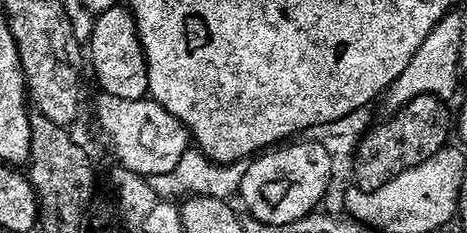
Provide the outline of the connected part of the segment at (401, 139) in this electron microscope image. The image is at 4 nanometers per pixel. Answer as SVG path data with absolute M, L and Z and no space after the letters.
M426 93L398 106L388 121L368 128L355 148L354 188L381 187L389 183L389 179L401 175L401 171L417 167L422 161L430 161L435 153L440 152L447 141L447 109L443 105L446 104L440 98Z

